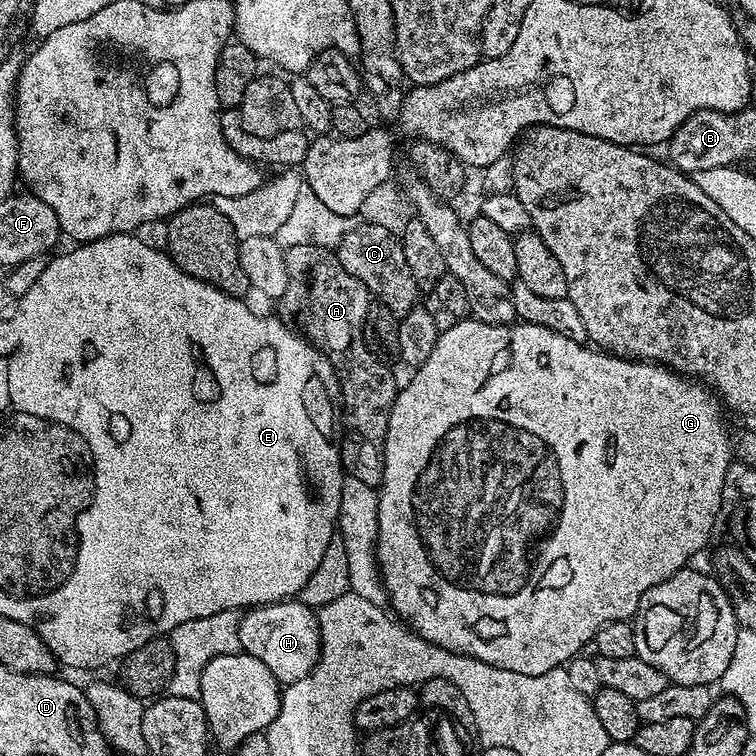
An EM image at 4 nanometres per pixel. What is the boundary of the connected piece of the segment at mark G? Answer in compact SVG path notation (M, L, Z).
M460 318L450 330L440 333L438 342L434 346L430 358L422 362L420 368L411 373L408 385L401 387L396 394L396 400L390 410L390 422L386 430L384 443L384 469L382 482L378 489L378 538L376 539L376 565L380 568L380 577L384 589L388 591L388 604L391 611L413 632L426 638L426 642L434 642L434 646L442 646L451 652L466 654L486 662L490 666L498 666L502 670L512 670L517 674L538 675L567 665L573 656L581 655L584 648L595 641L598 630L606 622L615 620L631 621L638 610L638 602L646 590L658 586L675 572L687 568L693 563L692 559L703 550L716 528L716 519L720 516L720 503L724 500L724 488L728 478L728 468L734 463L734 444L728 440L728 428L720 417L722 404L719 399L703 383L692 378L685 378L659 364L625 358L620 354L609 354L604 350L597 350L587 343L571 340L546 326L534 326L523 322L511 324L484 324L481 320Z

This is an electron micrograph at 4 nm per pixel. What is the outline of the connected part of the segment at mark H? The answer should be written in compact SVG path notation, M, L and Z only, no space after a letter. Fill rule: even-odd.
M299 599L279 600L276 604L249 609L239 624L240 648L266 664L281 685L298 682L314 670L320 656L320 622L317 613Z

